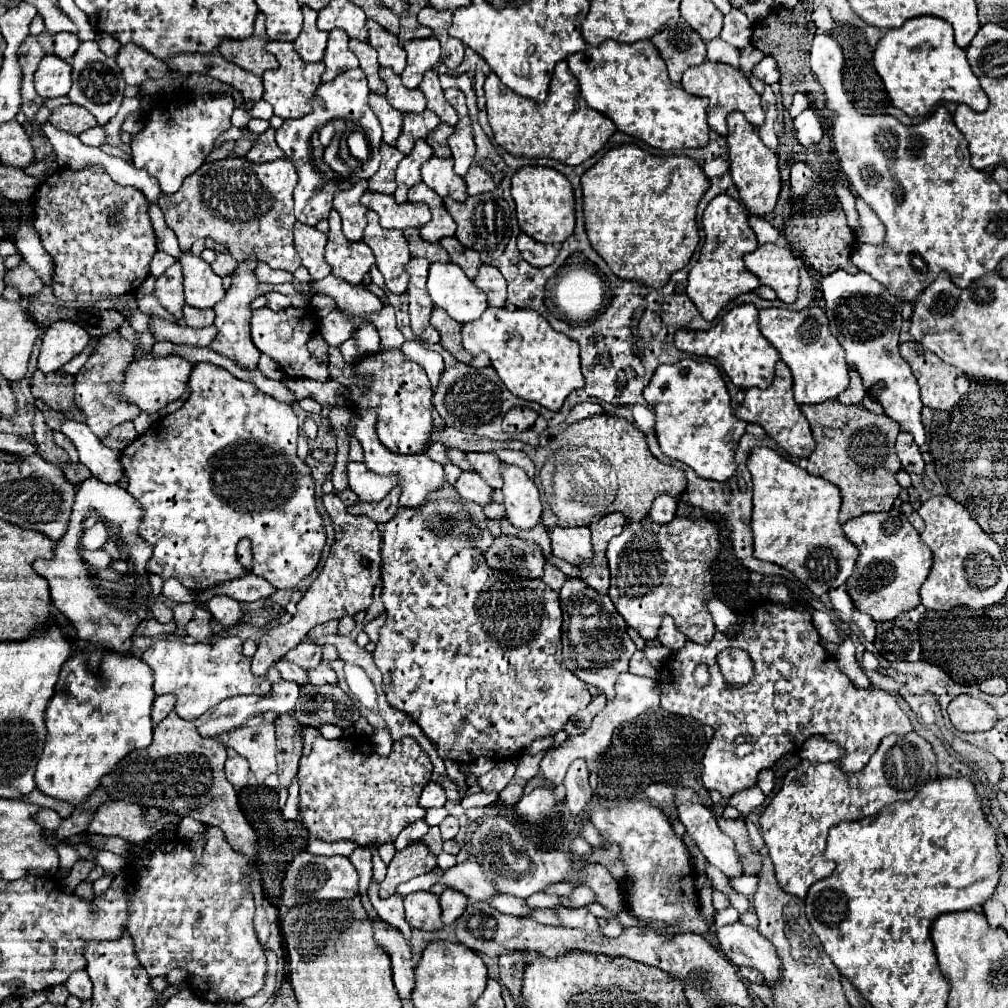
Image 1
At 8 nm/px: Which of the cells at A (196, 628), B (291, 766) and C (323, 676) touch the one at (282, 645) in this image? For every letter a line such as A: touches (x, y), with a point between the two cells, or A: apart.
A: apart
B: apart
C: apart

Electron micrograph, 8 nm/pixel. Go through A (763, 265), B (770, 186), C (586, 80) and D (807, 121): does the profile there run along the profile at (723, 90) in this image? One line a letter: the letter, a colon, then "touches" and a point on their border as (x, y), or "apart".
A: apart
B: touches (745, 118)
C: touches (700, 96)
D: apart

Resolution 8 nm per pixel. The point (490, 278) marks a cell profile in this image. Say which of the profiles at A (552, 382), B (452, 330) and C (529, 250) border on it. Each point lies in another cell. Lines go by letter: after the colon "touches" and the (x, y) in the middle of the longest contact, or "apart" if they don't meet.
A: touches (496, 307)
B: apart
C: apart

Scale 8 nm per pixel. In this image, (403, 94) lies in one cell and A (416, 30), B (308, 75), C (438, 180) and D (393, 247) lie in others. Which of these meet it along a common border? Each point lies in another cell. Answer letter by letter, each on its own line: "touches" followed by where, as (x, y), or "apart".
A: apart
B: apart
C: apart
D: apart

